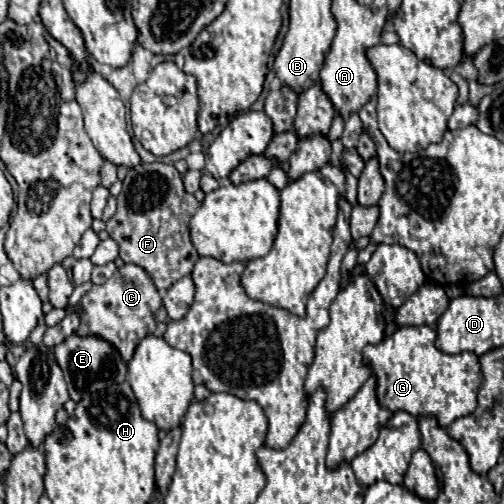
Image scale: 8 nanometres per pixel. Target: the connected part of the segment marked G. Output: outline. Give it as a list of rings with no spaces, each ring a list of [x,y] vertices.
[[[428,325],[420,327],[400,327],[392,337],[384,339],[378,345],[366,345],[362,351],[362,361],[370,365],[372,375],[376,377],[376,395],[378,403],[396,413],[406,411],[414,417],[434,417],[440,427],[448,427],[458,417],[470,415],[476,409],[476,393],[480,389],[480,363],[474,353],[446,355],[434,347],[436,331]]]

